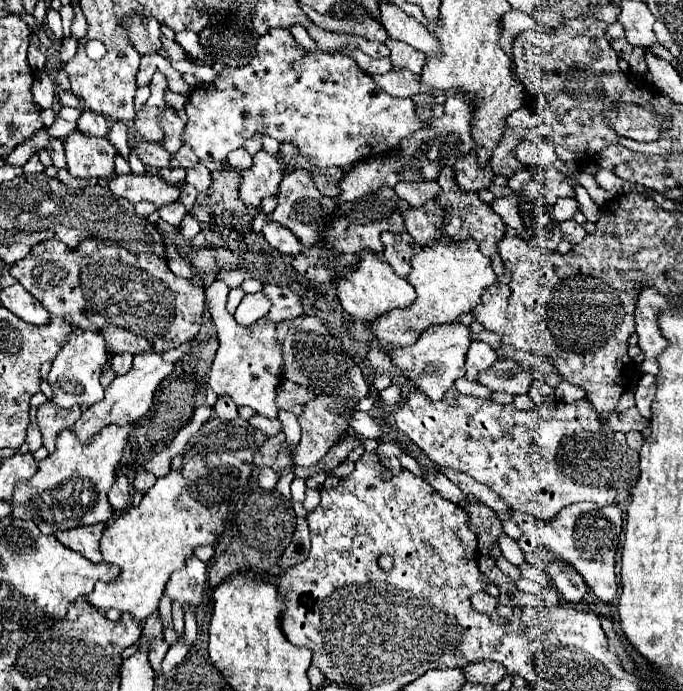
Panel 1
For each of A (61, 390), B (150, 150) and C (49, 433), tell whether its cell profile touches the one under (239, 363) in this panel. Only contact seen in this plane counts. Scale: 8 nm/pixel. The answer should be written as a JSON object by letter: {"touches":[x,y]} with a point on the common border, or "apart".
{"A":"apart","B":"apart","C":"apart"}

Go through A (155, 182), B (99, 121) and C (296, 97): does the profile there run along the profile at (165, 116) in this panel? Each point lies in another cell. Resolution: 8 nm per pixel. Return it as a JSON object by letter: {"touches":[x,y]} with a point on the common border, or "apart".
{"A":"apart","B":"apart","C":{"touches":[182,133]}}

